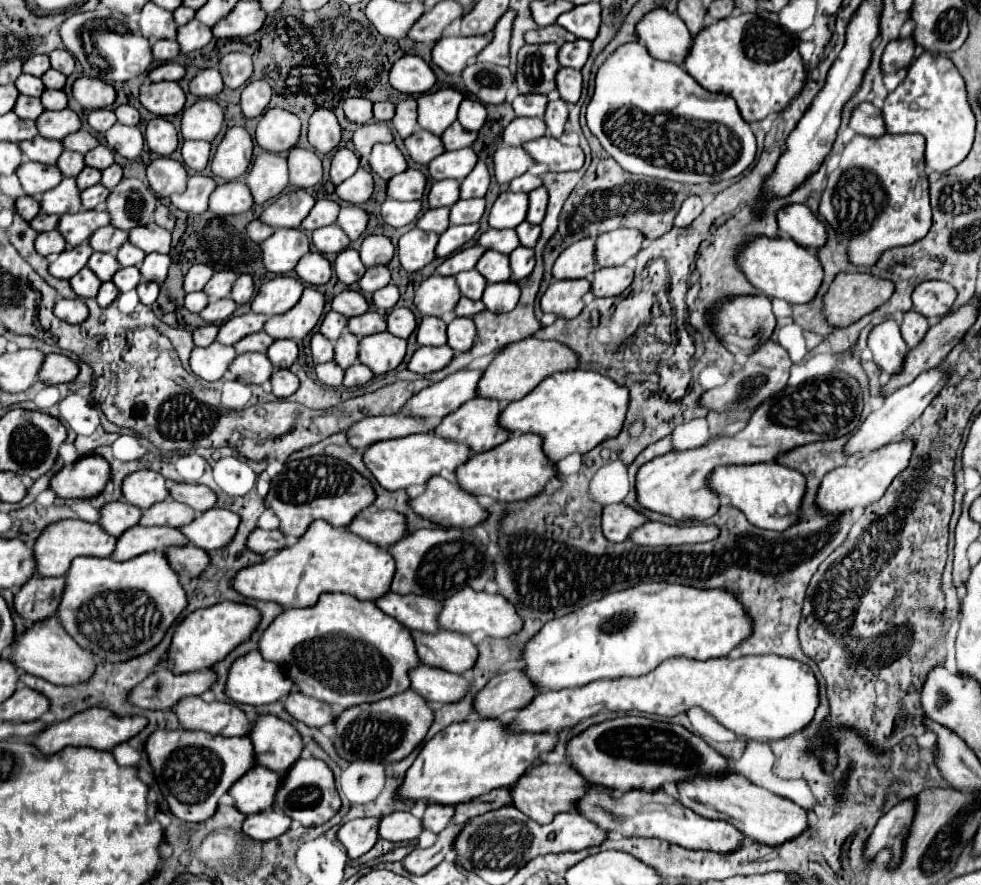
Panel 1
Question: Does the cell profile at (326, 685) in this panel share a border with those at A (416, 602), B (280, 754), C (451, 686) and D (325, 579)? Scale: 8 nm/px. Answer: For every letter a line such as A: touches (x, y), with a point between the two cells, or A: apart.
A: touches (391, 616)
B: apart
C: touches (408, 676)
D: touches (328, 591)

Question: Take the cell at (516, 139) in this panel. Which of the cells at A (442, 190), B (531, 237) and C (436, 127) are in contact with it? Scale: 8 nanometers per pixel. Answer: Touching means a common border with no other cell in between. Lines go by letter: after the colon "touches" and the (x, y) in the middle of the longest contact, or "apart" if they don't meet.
A: apart
B: apart
C: apart

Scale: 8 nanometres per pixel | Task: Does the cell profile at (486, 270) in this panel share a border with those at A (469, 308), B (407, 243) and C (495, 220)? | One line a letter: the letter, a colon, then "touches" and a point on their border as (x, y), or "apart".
A: apart
B: apart
C: apart

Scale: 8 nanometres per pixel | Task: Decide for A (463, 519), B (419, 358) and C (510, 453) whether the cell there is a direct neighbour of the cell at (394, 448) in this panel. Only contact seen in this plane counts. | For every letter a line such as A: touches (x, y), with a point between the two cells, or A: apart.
A: touches (430, 477)
B: apart
C: touches (462, 463)

